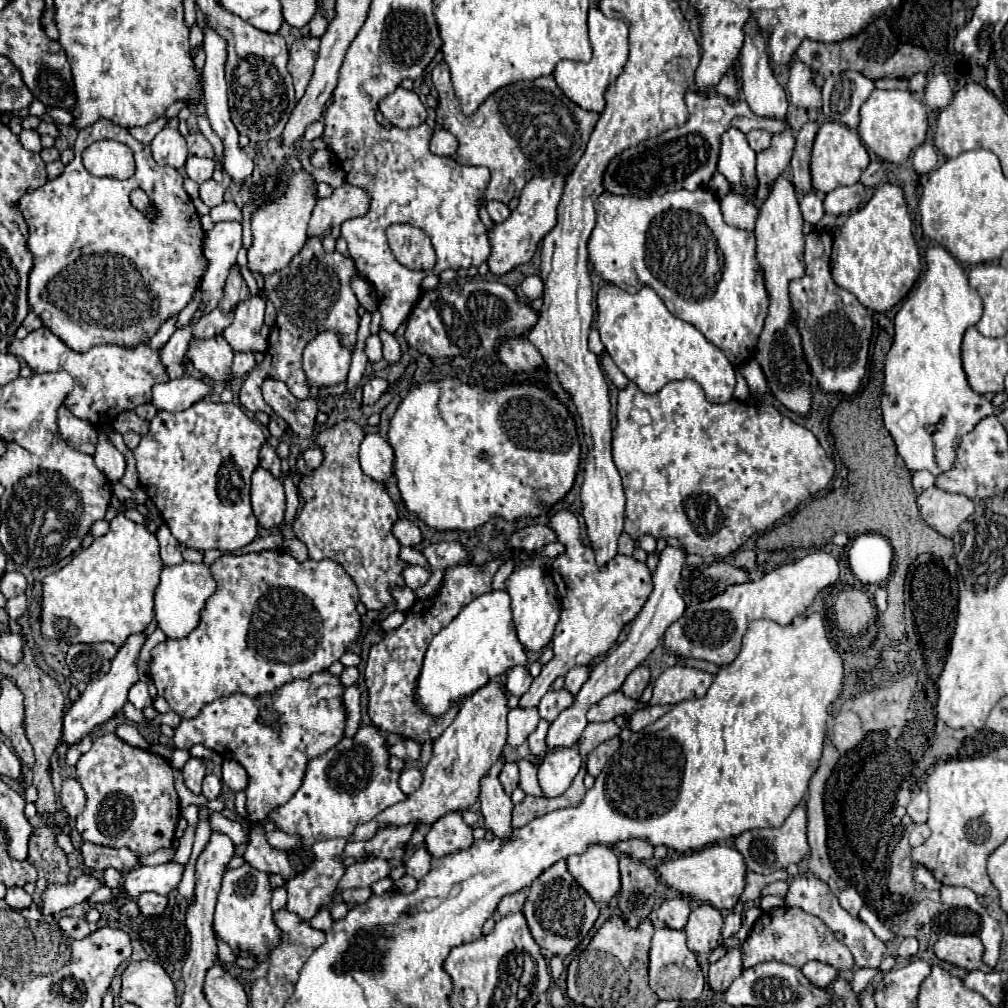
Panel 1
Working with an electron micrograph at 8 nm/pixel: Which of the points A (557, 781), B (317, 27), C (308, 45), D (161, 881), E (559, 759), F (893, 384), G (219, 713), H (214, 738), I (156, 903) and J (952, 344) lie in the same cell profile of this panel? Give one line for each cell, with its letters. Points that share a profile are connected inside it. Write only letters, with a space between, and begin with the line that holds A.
A E
B
C
D
F J
G H
I

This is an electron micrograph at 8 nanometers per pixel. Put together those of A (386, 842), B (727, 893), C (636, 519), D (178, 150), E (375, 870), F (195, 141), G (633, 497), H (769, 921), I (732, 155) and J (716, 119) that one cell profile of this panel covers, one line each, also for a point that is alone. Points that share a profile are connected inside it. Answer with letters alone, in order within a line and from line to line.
A
B
C G
D
E
F
H
I
J

